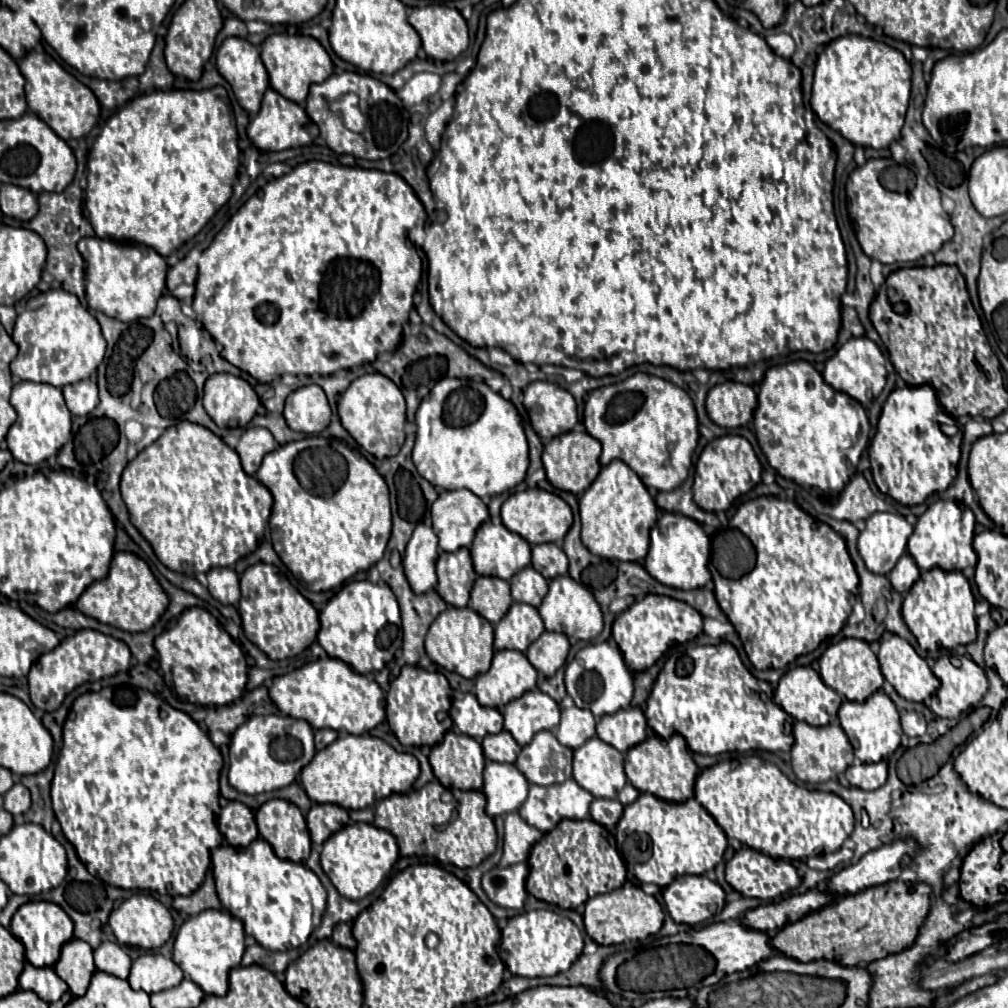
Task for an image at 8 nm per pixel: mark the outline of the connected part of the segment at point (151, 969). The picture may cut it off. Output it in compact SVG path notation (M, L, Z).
M146 953L132 963L128 983L134 991L142 989L146 993L158 993L176 987L182 979L184 973L172 959L160 953Z

